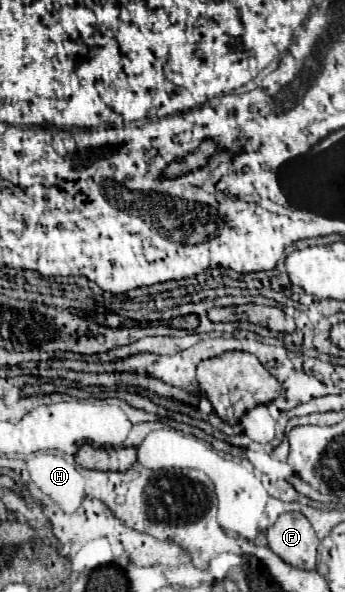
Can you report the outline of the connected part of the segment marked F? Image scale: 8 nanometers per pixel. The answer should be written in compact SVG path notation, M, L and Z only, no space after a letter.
M301 512L281 514L277 522L267 528L269 548L287 564L315 570L315 556L319 538L311 522Z

